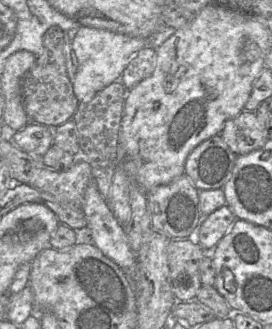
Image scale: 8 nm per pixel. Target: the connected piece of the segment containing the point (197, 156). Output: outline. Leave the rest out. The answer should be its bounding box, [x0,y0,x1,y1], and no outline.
[185,135,237,191]

